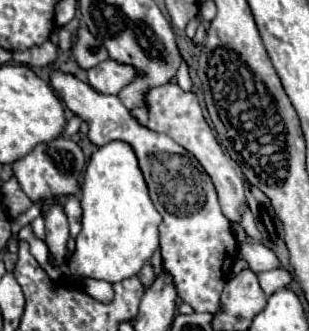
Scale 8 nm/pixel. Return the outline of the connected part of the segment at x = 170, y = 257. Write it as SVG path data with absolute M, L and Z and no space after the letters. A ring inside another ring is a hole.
M51 68L49 84L63 100L63 104L89 124L89 140L95 146L103 146L111 140L123 140L133 146L151 198L163 216L159 226L163 268L173 274L179 298L191 304L195 312L219 314L221 292L227 284L227 276L237 256L237 240L231 232L231 222L221 212L215 186L203 166L197 164L197 158L175 140L165 134L157 134L131 118L129 110L117 96L101 94L89 84L81 82L77 76L57 68ZM155 166L159 166L159 172L153 172Z

